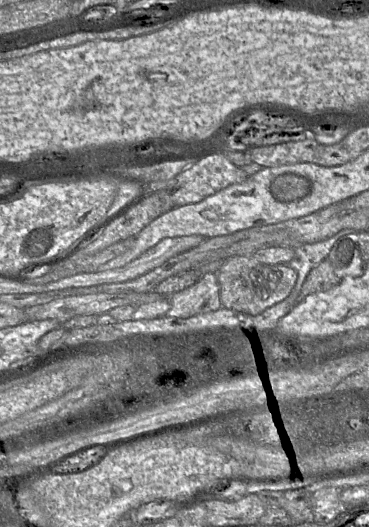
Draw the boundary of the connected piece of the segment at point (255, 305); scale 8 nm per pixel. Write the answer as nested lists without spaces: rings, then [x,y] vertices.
[[[252,255],[226,258],[217,269],[216,275],[221,307],[246,315],[260,314],[282,302],[291,294],[297,281],[297,272],[286,264],[262,264]]]

